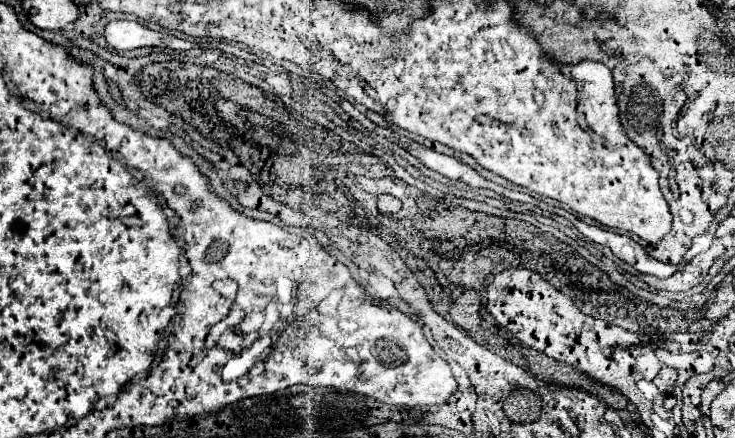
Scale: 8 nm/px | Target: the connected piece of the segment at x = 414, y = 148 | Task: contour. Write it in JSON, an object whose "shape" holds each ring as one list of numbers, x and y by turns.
{"shape":[[408,142,406,150,416,156,420,162,424,162,424,166,428,166,430,170,436,170,440,172,442,176,450,178,450,180,460,180,460,182,466,182,474,188,502,188,486,178,482,178,480,174,476,174,470,166,462,164,460,160,456,158,450,158,450,156,444,156,444,154,438,154,434,150,428,150,416,142]]}

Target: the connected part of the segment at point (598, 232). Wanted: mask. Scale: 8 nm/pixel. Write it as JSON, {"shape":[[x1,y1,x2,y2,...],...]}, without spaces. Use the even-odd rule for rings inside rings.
{"shape":[[566,212,568,220,584,234,588,236,590,240,598,242,598,244,604,244,608,246,620,260,628,262,630,266,634,266,638,272,642,274,650,274,650,276,658,276,658,278,668,278,672,276,676,270,682,268,680,266,672,266,672,264,664,264,664,262,658,262,656,258,648,256,648,252,638,244,634,242,630,236,626,234,616,234,616,232,610,232,610,230,602,230,598,226,592,226,592,224,586,224,582,220,578,220,574,214]]}

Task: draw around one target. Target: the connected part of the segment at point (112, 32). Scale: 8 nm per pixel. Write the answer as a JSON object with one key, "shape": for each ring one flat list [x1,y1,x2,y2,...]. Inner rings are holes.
{"shape":[[112,20,104,26,104,38,114,50,136,50,144,46,166,46,168,36,134,20]]}

